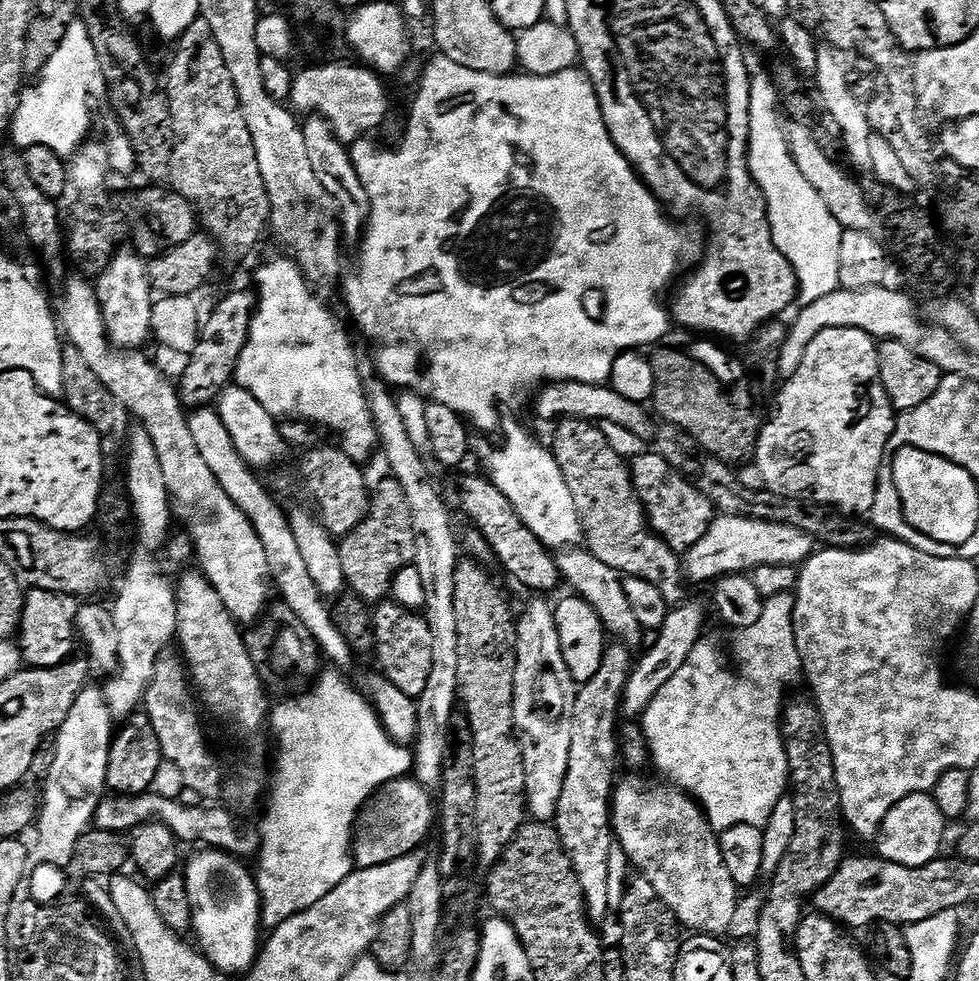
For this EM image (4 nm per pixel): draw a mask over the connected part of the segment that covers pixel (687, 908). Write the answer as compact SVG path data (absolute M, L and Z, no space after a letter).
M621 779L619 783L617 783L612 793L612 830L615 843L620 844L622 850L626 850L629 865L631 865L639 875L644 876L646 882L650 882L650 886L654 886L654 890L658 890L658 898L662 898L662 902L675 914L677 921L679 921L685 929L693 928L691 930L693 933L703 934L705 936L715 936L717 938L727 937L727 932L731 930L732 923L736 920L736 895L738 895L738 889L734 878L730 878L730 870L726 870L726 858L722 858L719 835L714 831L712 823L708 821L707 816L705 816L703 808L701 808L683 788L675 787L668 782L663 783L664 784L643 784L640 780L624 779Z

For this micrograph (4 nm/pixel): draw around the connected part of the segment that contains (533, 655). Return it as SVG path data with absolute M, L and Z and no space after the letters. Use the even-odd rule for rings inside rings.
M532 598L532 601L524 608L519 615L516 625L516 669L514 670L514 722L516 723L516 731L520 737L520 749L522 750L522 762L526 766L526 812L533 821L536 822L552 822L555 821L556 811L558 810L558 800L562 798L562 784L566 782L566 770L570 766L570 741L572 731L574 730L574 702L578 685L576 679L570 674L570 670L566 666L566 658L562 658L562 642L558 642L558 626L556 625L556 613L553 605L547 604L547 599Z

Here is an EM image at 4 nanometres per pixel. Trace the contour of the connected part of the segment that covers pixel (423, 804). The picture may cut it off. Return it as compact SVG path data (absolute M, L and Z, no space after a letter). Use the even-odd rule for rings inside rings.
M405 778L403 780L391 780L389 784L384 784L378 791L376 795L364 805L357 821L356 827L354 829L354 835L352 837L352 858L356 868L369 868L370 866L386 866L386 862L394 862L394 858L402 858L406 854L417 851L421 846L420 843L427 838L428 835L433 835L434 825L438 820L438 804L434 799L432 800L433 793L429 789L425 788L424 785L419 784L415 778Z

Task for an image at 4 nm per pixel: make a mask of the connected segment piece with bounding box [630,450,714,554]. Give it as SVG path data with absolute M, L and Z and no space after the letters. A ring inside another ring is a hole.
M647 450L641 456L630 460L632 484L640 499L652 531L660 536L678 554L683 554L702 542L706 530L710 530L714 519L712 503L684 477L666 458L662 458L654 450Z

